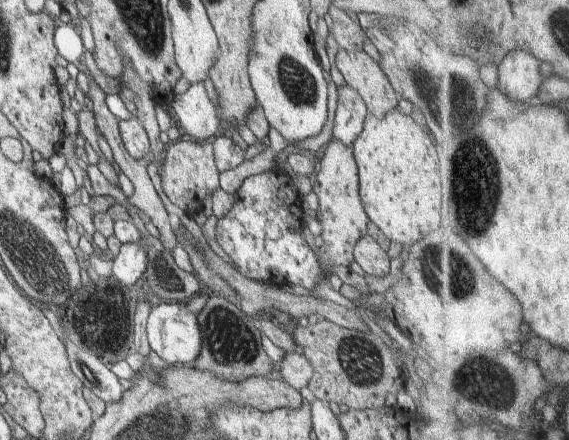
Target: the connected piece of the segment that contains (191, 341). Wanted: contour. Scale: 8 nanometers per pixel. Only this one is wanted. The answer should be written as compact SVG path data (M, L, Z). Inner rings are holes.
M164 302L164 304L158 304L151 308L151 312L147 317L146 333L148 333L148 342L150 343L150 348L154 351L159 358L166 361L169 365L176 364L192 364L196 361L196 358L200 355L201 350L201 335L198 327L197 316L188 311L186 305L181 302Z

